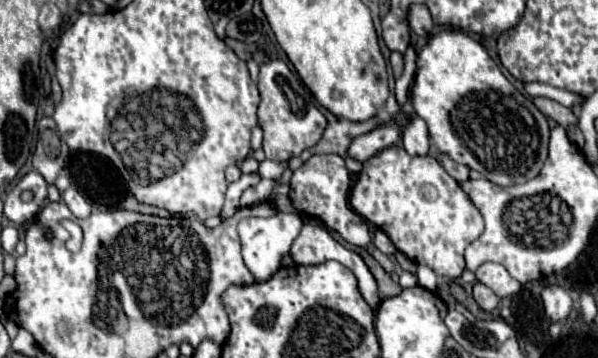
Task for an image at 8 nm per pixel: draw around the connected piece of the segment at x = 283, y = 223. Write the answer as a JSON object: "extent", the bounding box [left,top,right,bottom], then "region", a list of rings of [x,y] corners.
{"extent":[238,211,304,281],"region":[[[280,211],[266,219],[248,217],[238,223],[238,233],[240,233],[240,241],[242,241],[242,257],[256,281],[266,281],[280,269],[280,261],[286,255],[286,251],[290,249],[292,241],[298,237],[302,225],[304,225],[304,221],[300,219],[300,215],[280,213]]]}

